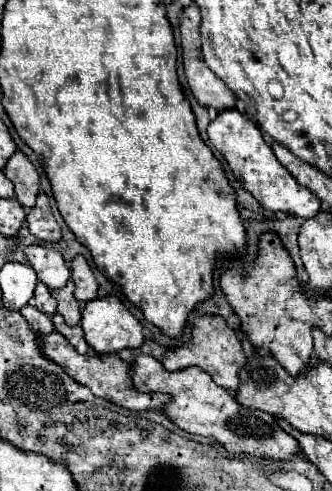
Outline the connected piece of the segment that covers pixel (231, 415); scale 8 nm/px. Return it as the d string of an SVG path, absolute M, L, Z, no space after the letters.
M140 355L132 363L132 379L134 387L144 393L148 391L170 393L172 401L164 405L166 415L186 433L208 437L220 443L230 453L246 453L280 461L290 461L292 457L302 453L302 449L298 449L298 441L294 441L294 437L288 435L272 415L266 415L264 411L246 409L244 405L240 405L234 393L216 385L204 369L192 367L182 371L166 371L160 361L148 355Z

